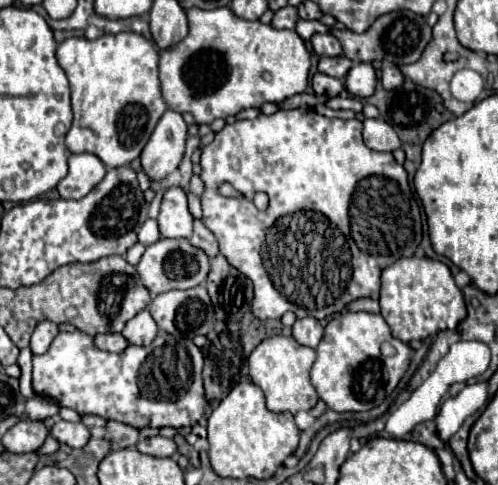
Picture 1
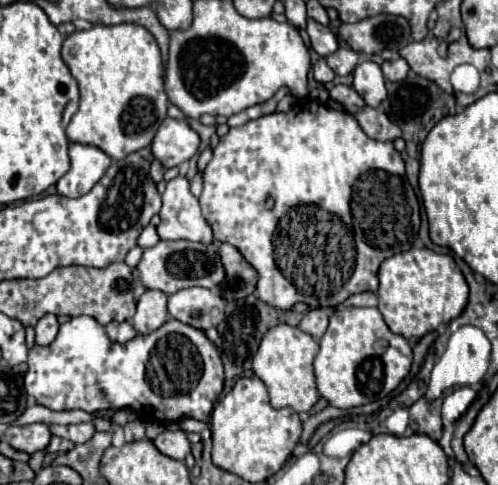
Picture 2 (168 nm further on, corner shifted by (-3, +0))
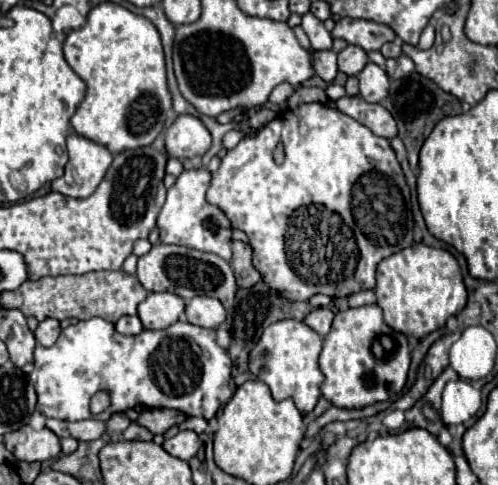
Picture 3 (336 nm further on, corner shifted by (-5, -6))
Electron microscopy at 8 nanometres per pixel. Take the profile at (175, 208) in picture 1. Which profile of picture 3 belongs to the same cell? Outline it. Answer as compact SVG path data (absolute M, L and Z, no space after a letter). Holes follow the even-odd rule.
M207 168L183 170L177 182L167 190L167 200L157 216L157 228L163 244L179 244L195 248L201 252L213 252L219 258L231 262L231 222L223 210L205 200L205 192L211 182L211 172Z

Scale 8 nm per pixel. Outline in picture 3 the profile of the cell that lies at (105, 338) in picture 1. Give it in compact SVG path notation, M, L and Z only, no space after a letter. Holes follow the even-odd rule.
M121 316L117 322L115 322L115 328L117 332L121 334L127 334L127 336L135 336L143 330L143 324L139 320L139 316Z

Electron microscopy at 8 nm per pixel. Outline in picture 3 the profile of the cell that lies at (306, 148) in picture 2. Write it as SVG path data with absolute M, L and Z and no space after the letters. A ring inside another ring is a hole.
M309 102L309 104L301 104L297 108L285 110L281 112L275 120L271 120L269 124L265 124L261 130L257 130L253 136L243 138L233 150L227 150L227 154L221 160L221 166L217 172L213 172L213 180L211 186L207 190L207 200L215 206L219 206L231 220L233 228L239 228L247 234L249 238L249 246L253 248L253 264L259 270L259 274L263 276L263 280L277 292L281 292L285 298L289 300L309 300L313 294L327 294L331 298L343 298L349 296L353 292L361 292L367 288L375 288L375 270L377 264L383 258L389 258L391 254L407 248L413 244L413 214L407 206L407 182L405 176L401 172L401 166L395 158L395 152L389 144L387 138L375 136L369 128L365 128L363 124L359 124L357 120L353 120L351 116L329 108L327 104L321 102ZM277 142L285 144L285 160L283 164L275 164L273 160L273 148L277 146ZM353 186L355 186L355 196L353 196ZM397 186L397 194L391 194L391 188Z

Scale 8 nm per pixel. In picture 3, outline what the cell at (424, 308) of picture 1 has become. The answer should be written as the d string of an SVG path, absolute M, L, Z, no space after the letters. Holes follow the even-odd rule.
M415 242L379 262L375 294L383 310L383 320L393 330L415 338L443 328L447 318L459 314L467 304L467 290L455 256L443 248L425 246L423 242Z

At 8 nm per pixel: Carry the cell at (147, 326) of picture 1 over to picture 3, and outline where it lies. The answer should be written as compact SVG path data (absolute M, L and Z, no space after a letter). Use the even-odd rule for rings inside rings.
M149 292L139 304L139 318L147 330L165 330L179 320L185 310L183 298L173 292Z

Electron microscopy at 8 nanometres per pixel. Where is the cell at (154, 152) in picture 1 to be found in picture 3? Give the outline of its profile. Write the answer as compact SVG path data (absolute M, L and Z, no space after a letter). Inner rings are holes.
M181 114L165 132L165 148L171 158L193 158L205 154L211 146L211 134L197 116Z

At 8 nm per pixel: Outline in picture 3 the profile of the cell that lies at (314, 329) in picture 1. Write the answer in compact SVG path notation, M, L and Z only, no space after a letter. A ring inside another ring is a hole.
M313 308L307 316L305 316L305 324L309 328L313 328L317 334L325 336L331 328L331 322L333 322L333 312L329 308Z

